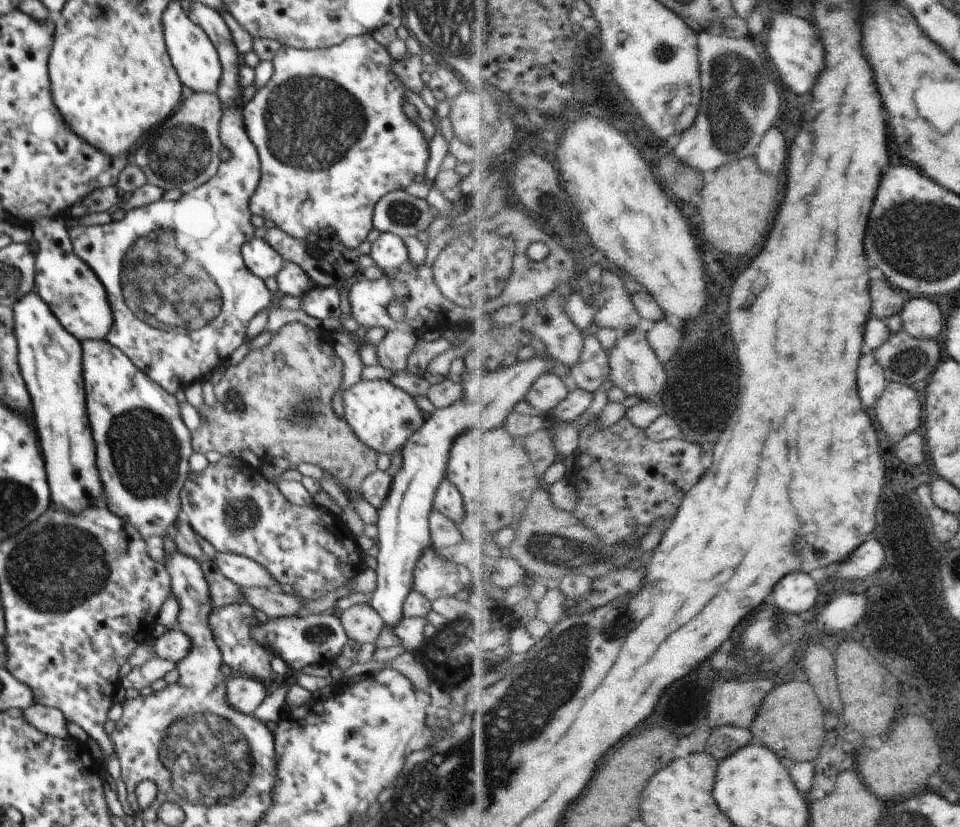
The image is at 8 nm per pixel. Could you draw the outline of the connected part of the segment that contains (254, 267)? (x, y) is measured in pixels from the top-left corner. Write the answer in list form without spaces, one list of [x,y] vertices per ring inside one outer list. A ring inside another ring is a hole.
[[[254,237],[241,248],[244,264],[252,274],[264,280],[276,276],[282,265],[283,258],[263,238]]]

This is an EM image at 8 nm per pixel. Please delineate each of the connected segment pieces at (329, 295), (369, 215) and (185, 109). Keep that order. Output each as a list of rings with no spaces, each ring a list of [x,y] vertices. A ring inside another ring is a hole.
[[[312,287],[304,293],[300,302],[300,310],[326,323],[333,318],[342,318],[340,311],[339,289],[332,287]]]
[[[371,33],[347,38],[344,42],[325,49],[298,49],[281,45],[280,50],[276,52],[276,56],[271,60],[273,73],[270,80],[257,90],[253,98],[242,109],[246,134],[248,134],[248,138],[250,138],[252,144],[256,146],[261,164],[260,182],[254,194],[252,194],[252,198],[250,198],[250,210],[252,214],[258,214],[264,219],[272,220],[280,230],[298,240],[304,240],[309,234],[331,231],[337,234],[339,240],[346,248],[358,248],[366,241],[366,236],[374,228],[374,207],[378,204],[378,201],[382,197],[385,197],[386,194],[393,193],[395,190],[405,190],[405,188],[414,182],[416,176],[424,175],[430,158],[429,144],[426,142],[426,138],[424,138],[420,124],[412,122],[404,114],[402,106],[404,106],[404,102],[414,104],[414,108],[418,109],[420,120],[423,121],[432,120],[435,117],[435,111],[431,110],[424,103],[421,96],[410,92],[396,78],[396,74],[390,70],[392,60],[393,58],[388,54],[387,47],[378,44]]]
[[[193,92],[182,104],[178,112],[170,116],[170,120],[165,120],[162,126],[154,126],[154,130],[144,136],[131,157],[132,162],[144,171],[147,184],[163,191],[178,188],[182,194],[186,194],[206,184],[222,163],[220,151],[223,144],[219,136],[222,103],[217,94]]]

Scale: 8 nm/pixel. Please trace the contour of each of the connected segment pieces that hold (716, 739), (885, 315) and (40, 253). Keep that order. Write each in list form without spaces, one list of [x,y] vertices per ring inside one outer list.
[[[724,726],[712,730],[706,745],[706,752],[713,754],[719,761],[725,761],[738,754],[742,748],[750,746],[756,740],[753,730],[738,728],[738,726]]]
[[[886,278],[874,280],[874,316],[888,321],[901,315],[908,301],[909,296],[893,287]]]
[[[38,218],[32,232],[39,246],[36,251],[36,293],[50,307],[60,324],[80,343],[105,340],[114,326],[106,289],[96,273],[73,251],[65,218]]]

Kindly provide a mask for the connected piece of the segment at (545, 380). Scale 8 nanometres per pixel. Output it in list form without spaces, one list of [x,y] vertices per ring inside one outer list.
[[[546,373],[542,378],[538,378],[526,400],[549,417],[553,410],[570,396],[570,393],[570,388],[558,374]]]

